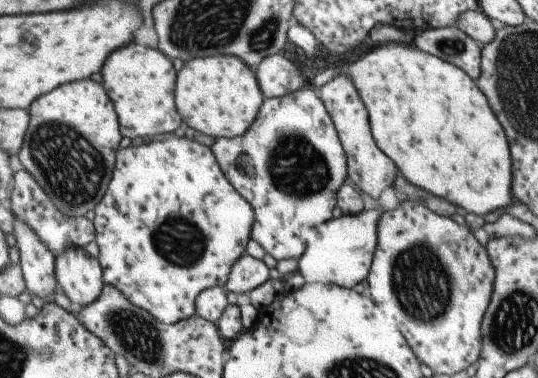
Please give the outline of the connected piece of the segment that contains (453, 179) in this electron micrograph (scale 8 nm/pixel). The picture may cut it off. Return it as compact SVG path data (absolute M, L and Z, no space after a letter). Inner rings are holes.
M375 44L372 50L360 58L354 58L353 62L317 71L309 86L317 89L340 73L350 77L367 111L370 133L377 148L393 161L398 172L413 186L481 217L515 203L510 195L511 159L505 134L491 114L485 95L459 67L421 52L413 44Z

